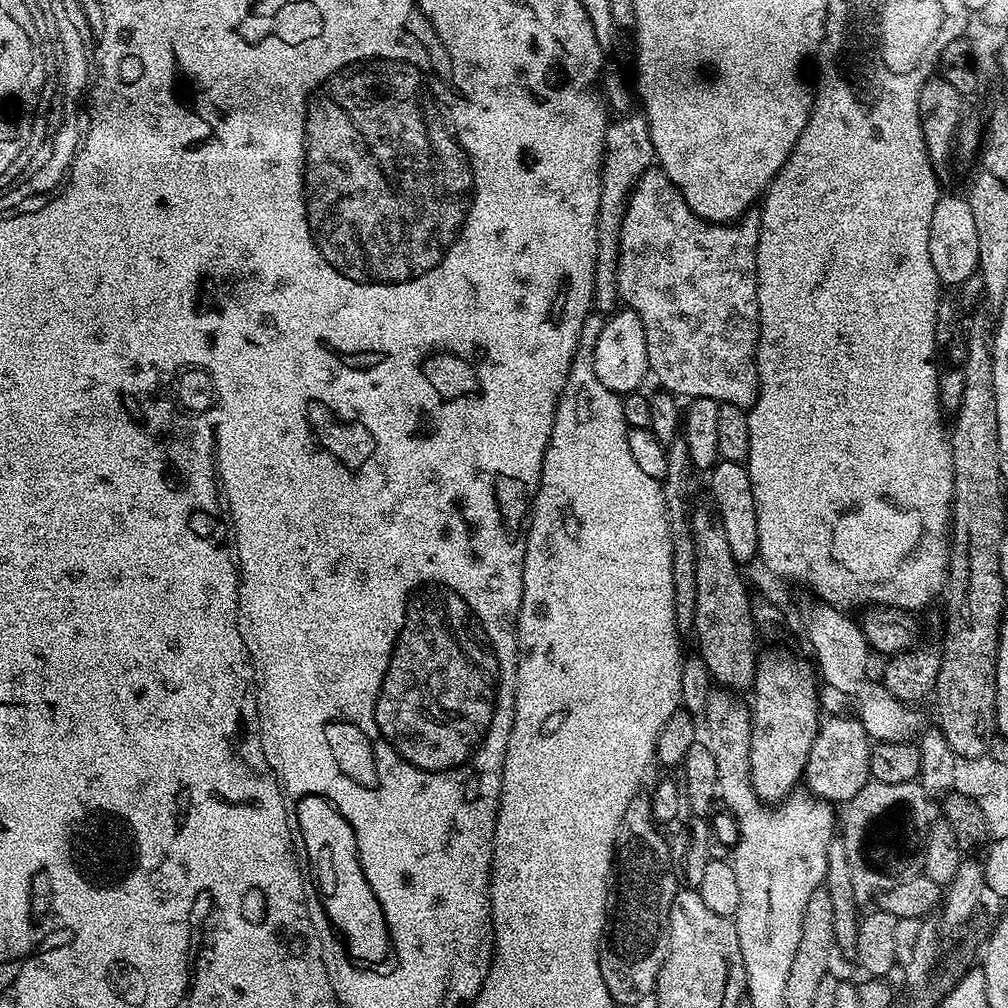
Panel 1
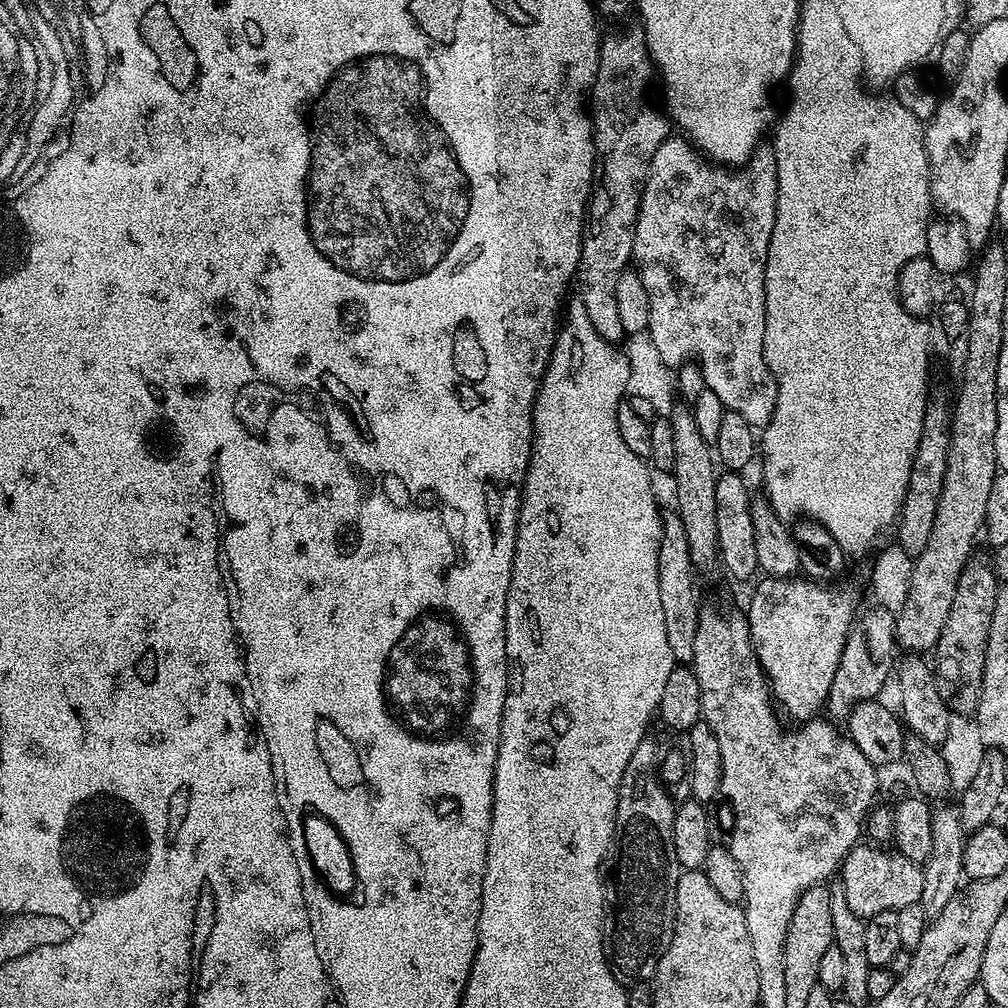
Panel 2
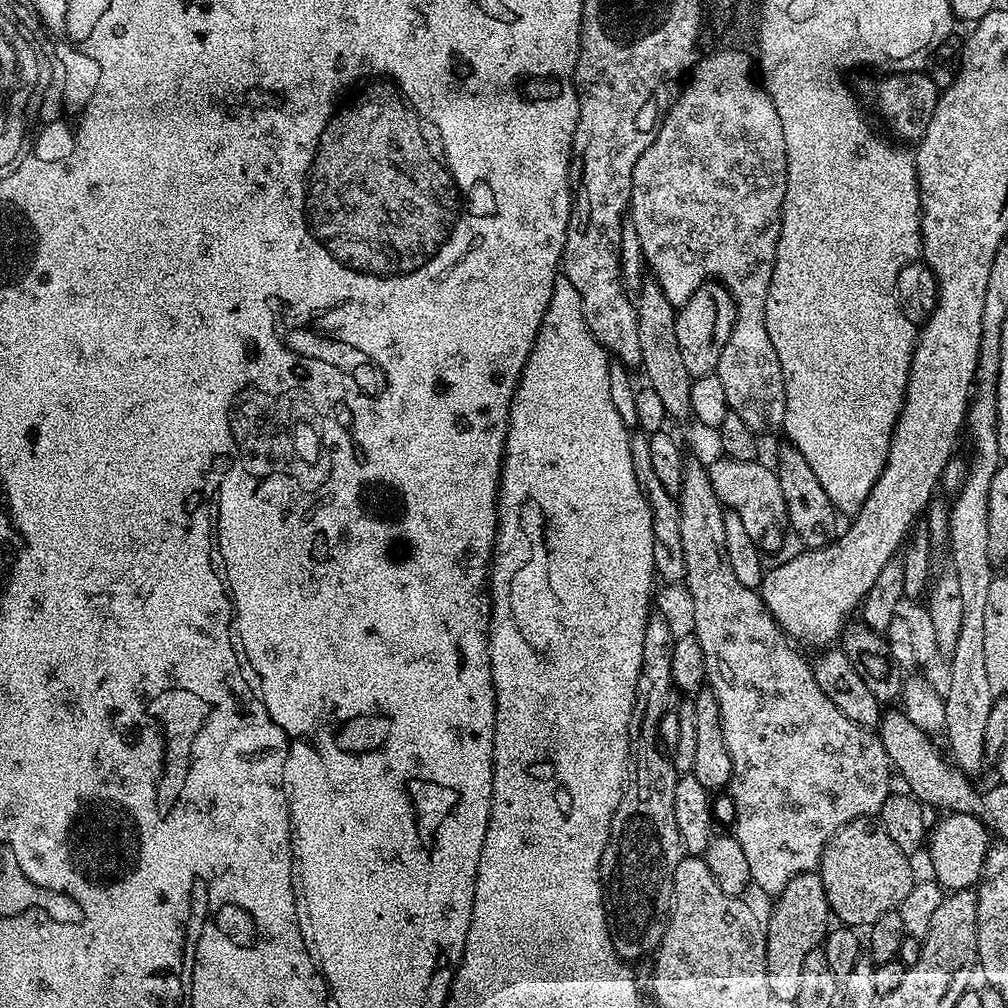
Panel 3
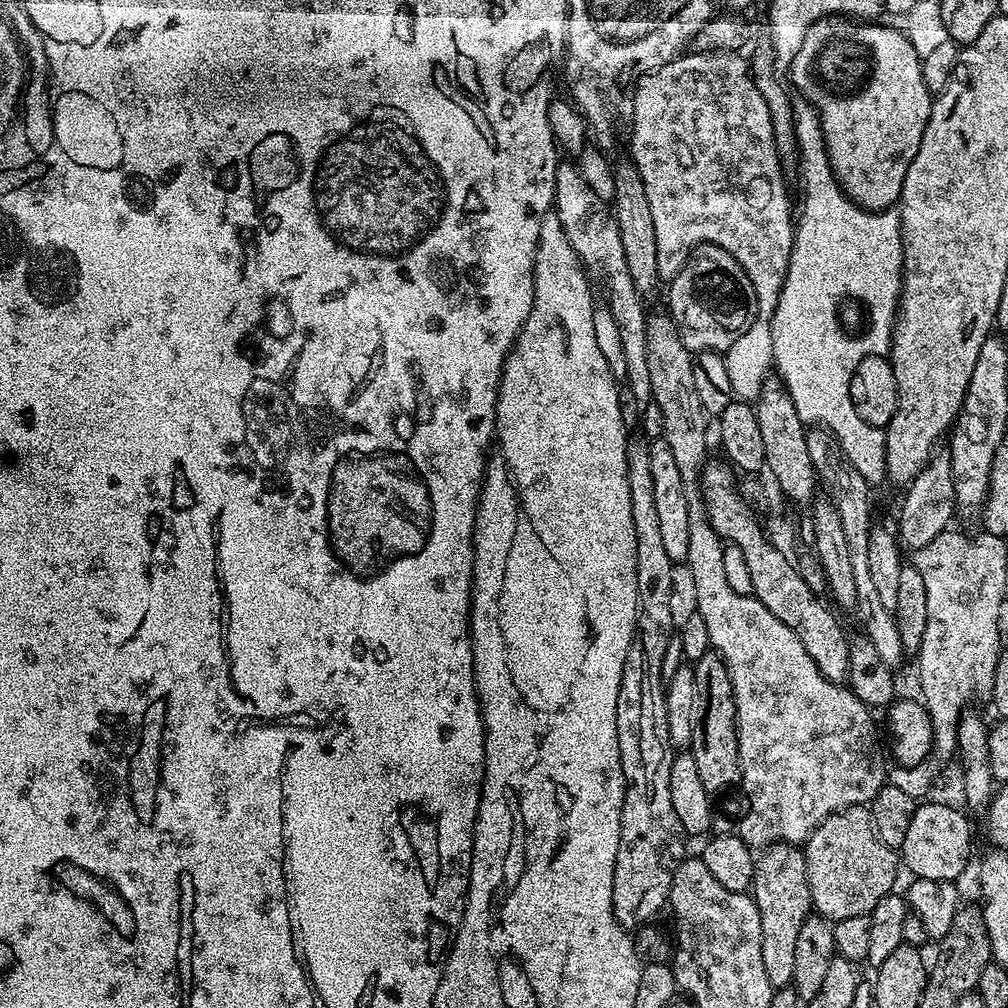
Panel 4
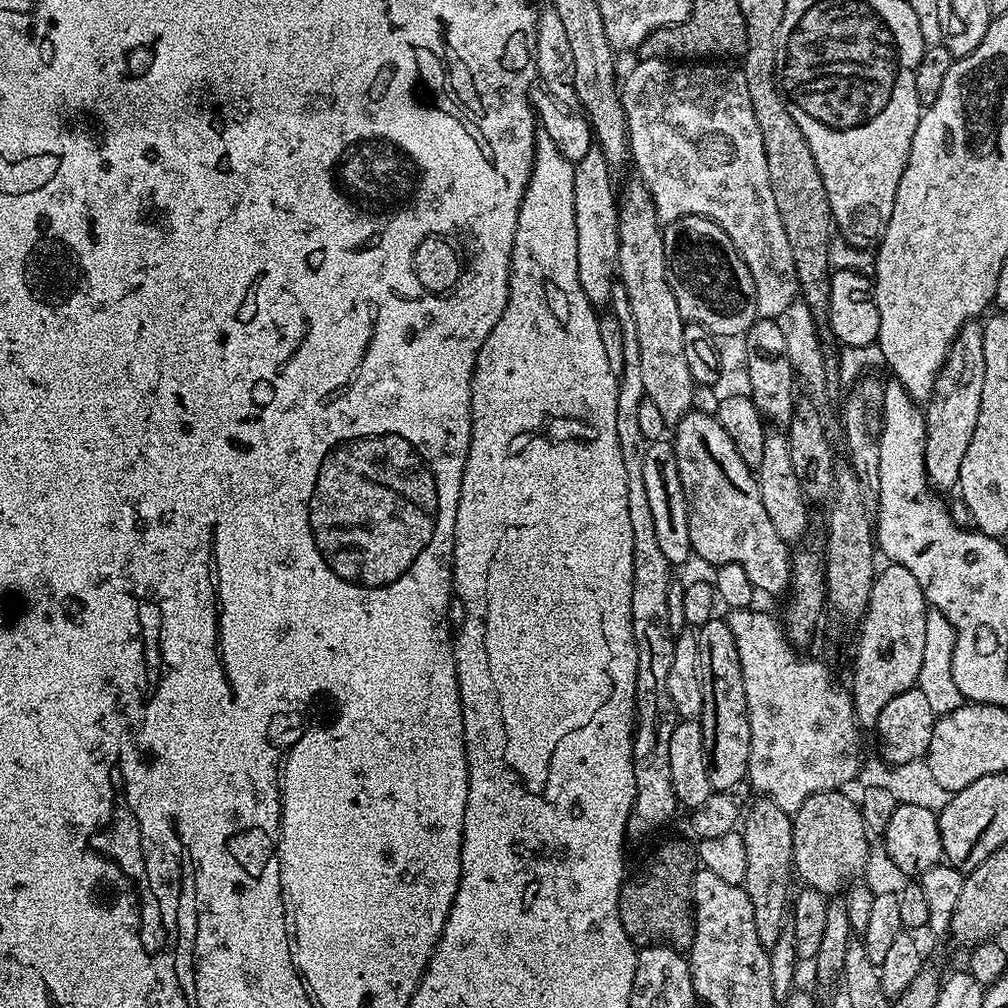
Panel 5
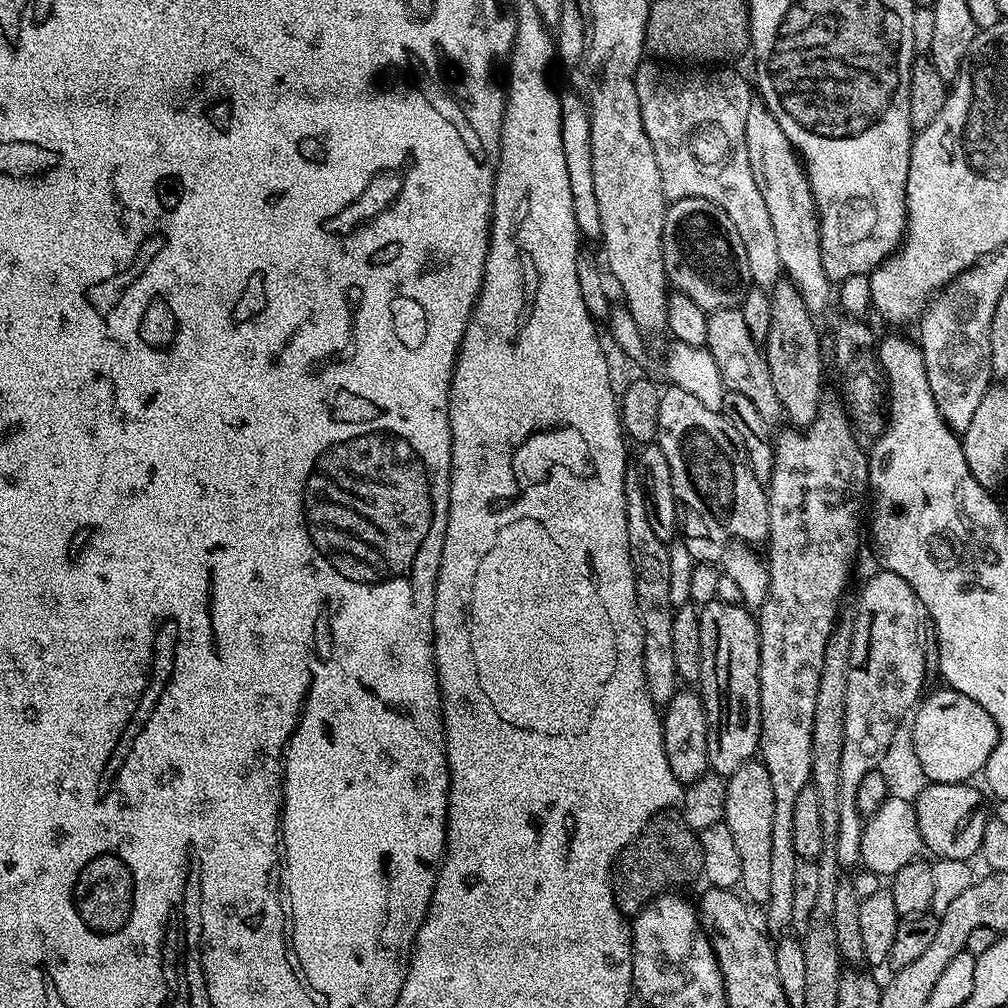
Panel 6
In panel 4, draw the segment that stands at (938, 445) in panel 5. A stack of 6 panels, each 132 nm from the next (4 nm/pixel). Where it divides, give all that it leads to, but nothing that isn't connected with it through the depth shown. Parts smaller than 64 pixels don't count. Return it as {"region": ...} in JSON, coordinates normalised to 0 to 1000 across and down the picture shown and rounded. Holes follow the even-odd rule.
{"region":[[[938,450],[926,451],[920,464],[909,471],[909,475],[900,481],[897,497],[893,500],[893,513],[889,516],[887,531],[892,543],[898,549],[914,546],[922,541],[932,531],[941,527],[940,520],[948,508],[946,494],[946,474],[944,473],[944,458]]]}

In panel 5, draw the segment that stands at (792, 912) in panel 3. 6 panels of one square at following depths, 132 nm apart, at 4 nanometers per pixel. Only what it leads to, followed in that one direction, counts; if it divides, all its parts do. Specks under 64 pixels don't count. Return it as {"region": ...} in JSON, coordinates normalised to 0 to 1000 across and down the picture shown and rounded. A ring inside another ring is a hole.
{"region":[[[757,792],[743,797],[736,813],[740,835],[740,871],[737,881],[748,899],[748,923],[759,938],[772,935],[784,909],[784,890],[787,888],[786,873],[786,810],[776,800]]]}

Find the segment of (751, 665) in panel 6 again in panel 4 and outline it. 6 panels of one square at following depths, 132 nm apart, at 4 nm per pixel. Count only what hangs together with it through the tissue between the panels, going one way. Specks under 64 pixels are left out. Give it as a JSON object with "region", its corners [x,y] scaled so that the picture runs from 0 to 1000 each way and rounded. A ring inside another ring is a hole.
{"region":[[[704,645],[696,654],[689,656],[692,677],[692,700],[688,716],[688,732],[685,743],[692,760],[696,780],[704,788],[711,788],[717,782],[734,778],[734,749],[732,748],[732,728],[730,727],[730,693],[726,688],[726,678],[722,663],[709,645]]]}

